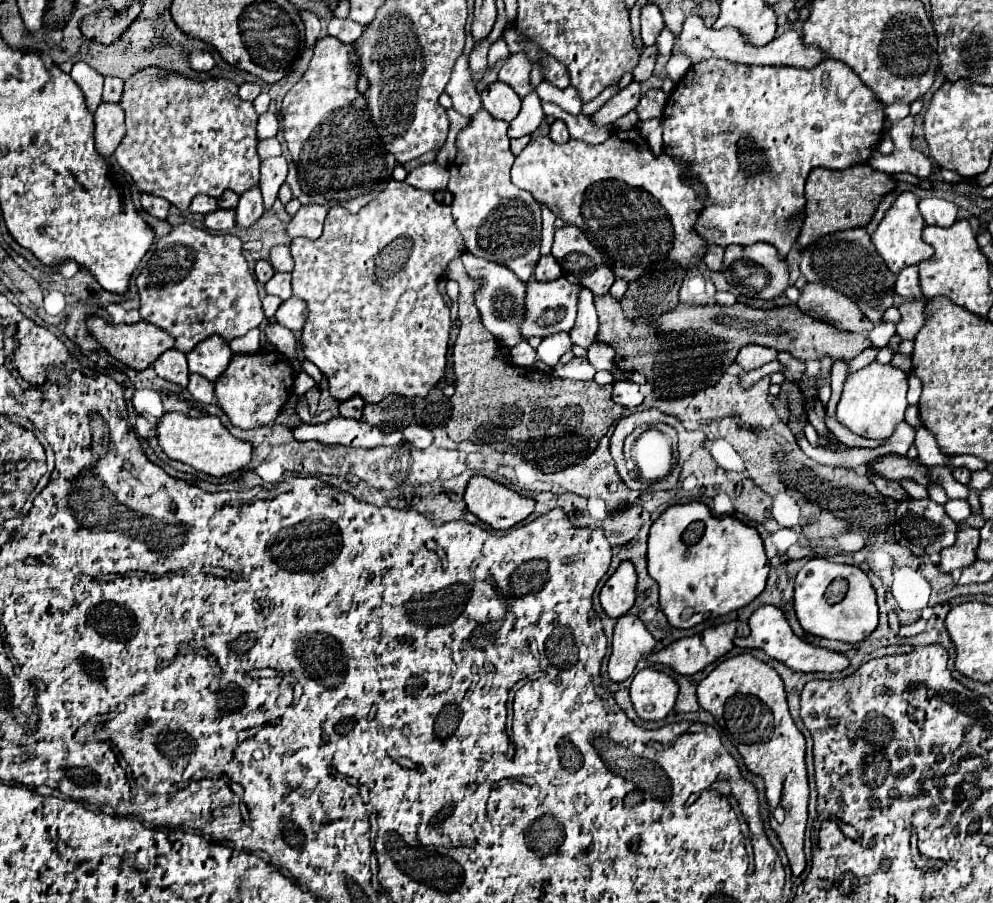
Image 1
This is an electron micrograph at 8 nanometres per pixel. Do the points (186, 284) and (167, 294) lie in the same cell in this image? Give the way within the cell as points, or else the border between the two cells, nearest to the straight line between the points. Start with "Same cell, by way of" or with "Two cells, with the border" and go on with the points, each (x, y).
Same cell, by way of (170, 289)

